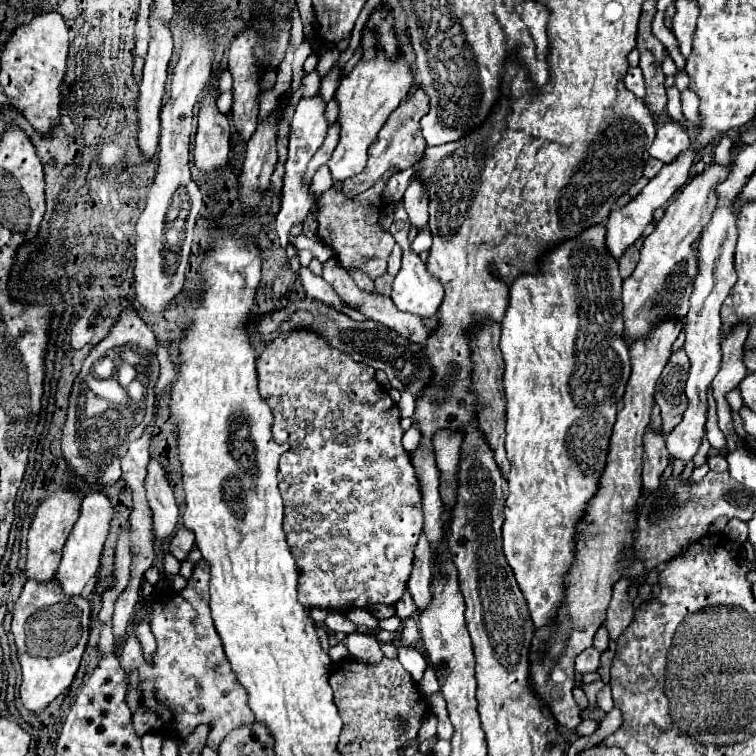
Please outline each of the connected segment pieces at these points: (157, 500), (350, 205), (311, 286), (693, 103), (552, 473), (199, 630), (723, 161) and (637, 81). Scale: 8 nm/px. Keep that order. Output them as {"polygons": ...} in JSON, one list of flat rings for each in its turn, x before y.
{"polygons":[[[150,460,146,476,146,496,154,512,154,532,158,542,168,542,178,528,178,506,174,502,172,488,164,476,158,460]],[[390,168,370,190,358,194,358,198,348,198,338,188,330,188,316,202,318,238,334,250,338,262,346,270,360,270,368,274,372,280,386,274,386,260,395,246,392,234,380,226,380,216,384,212,382,190,394,172,398,172,398,168]],[[300,268,298,278,300,278,300,282,302,282,304,290,306,290,306,296,310,296,310,298,314,298,314,300,320,300,320,302,326,302,328,306,330,306,330,304,336,306,338,312,350,316,352,320,366,320,362,314,358,314,356,308,346,306,346,302,342,302,342,300,338,298,338,294,336,294,320,276,314,276,308,268]],[[694,92,682,94,682,114,684,114,684,118,686,118,690,124,694,124,694,126,700,124,698,104,700,104,700,100,698,100,698,96,696,96]],[[594,224,586,228,582,234,566,240,564,244,550,250,546,256,540,258,538,274,520,274,510,284,510,298,506,314,500,322,502,336,500,336,500,348,506,362,504,372,504,390,508,400,508,420,506,420,506,452,508,460,512,464,512,470,508,474,508,496,506,496,506,508,504,508,504,526,502,526,502,550,506,556,508,566,514,572,514,578,528,602,530,616,534,620,534,626,540,628,556,618,558,602,564,596,562,576,566,570,570,570,574,560,574,530,578,524,578,514,582,514,582,506,594,496,594,490,598,486,598,478,606,466,606,450,608,440,612,434,612,426,616,422,616,410,618,410,618,398,626,390,626,382,630,376,630,356,628,356,628,342,624,340,624,320,622,320,622,278,618,274,618,262,610,256,606,250,606,226]],[[200,560,182,592,164,596,162,604,152,604,150,626,158,642,154,664,144,660,142,646,136,640,134,630,130,630,126,642,122,644,120,662,128,674,132,670,140,672,142,704,154,710,164,722,170,722,178,738,186,738,198,724,204,722,210,724,208,746,216,750,230,730,244,724,250,726,254,722,254,714,248,706,248,692,232,672,222,650,222,640,214,630,208,606,208,580,210,568,204,560]],[[724,136,714,148,714,164,726,166,730,162,730,148,732,148,732,140,728,136]],[[628,68,628,74,624,78,624,86,636,98,644,98,646,96,646,86,644,86,644,78,642,78,642,70,638,70,638,68]]]}

